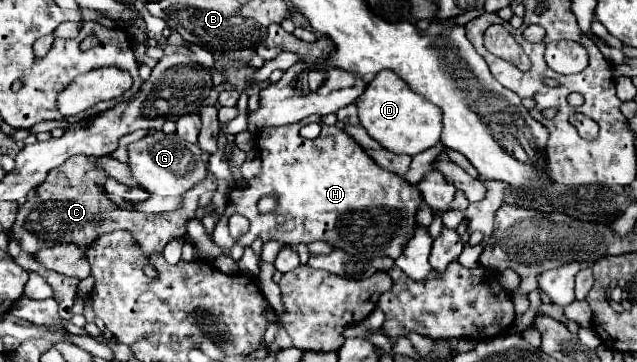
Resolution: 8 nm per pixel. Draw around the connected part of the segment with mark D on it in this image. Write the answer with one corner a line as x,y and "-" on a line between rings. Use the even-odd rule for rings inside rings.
384,70
380,72
368,86
368,90
358,98
358,120
370,134
370,138
376,138
382,148
394,152
394,154
418,154
424,152
440,142
442,132
442,110
438,106
432,106
422,96
412,92
408,84
394,76
394,72

